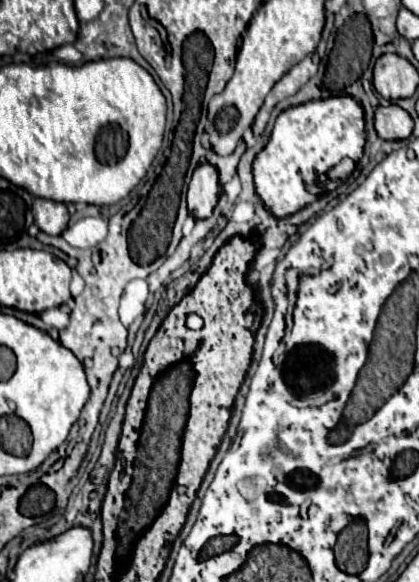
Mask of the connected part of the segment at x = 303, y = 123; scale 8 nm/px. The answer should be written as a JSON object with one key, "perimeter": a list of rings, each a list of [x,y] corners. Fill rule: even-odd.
{"perimeter":[[[352,96],[326,98],[306,102],[284,110],[274,124],[266,148],[254,160],[254,186],[264,208],[274,218],[288,218],[312,204],[318,196],[306,192],[306,184],[318,178],[320,184],[332,190],[332,182],[324,174],[334,168],[342,158],[360,160],[364,150],[364,116],[360,104]]]}

